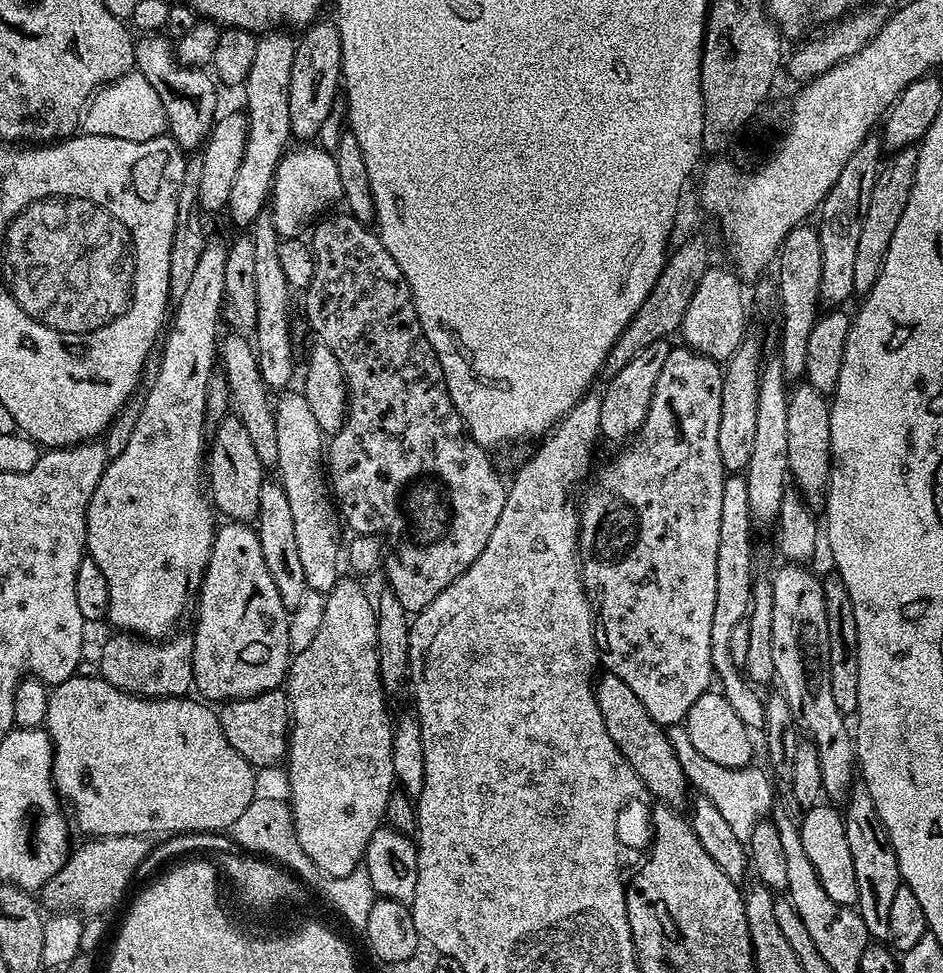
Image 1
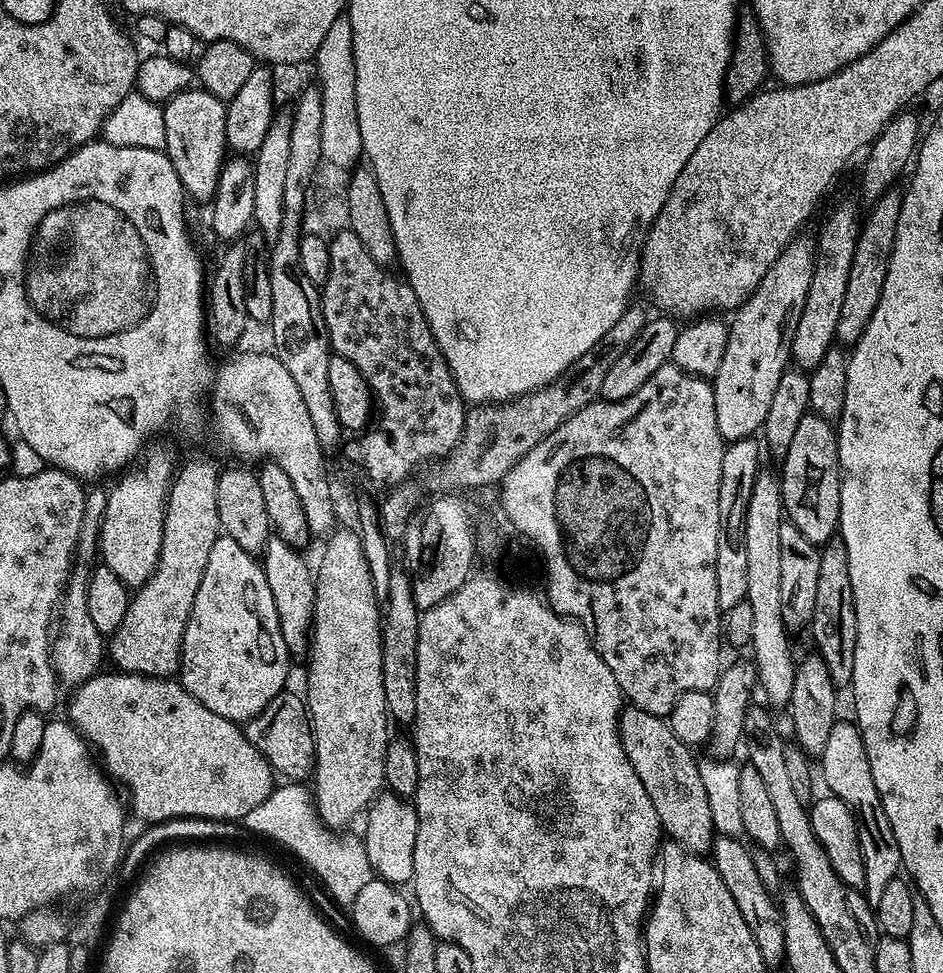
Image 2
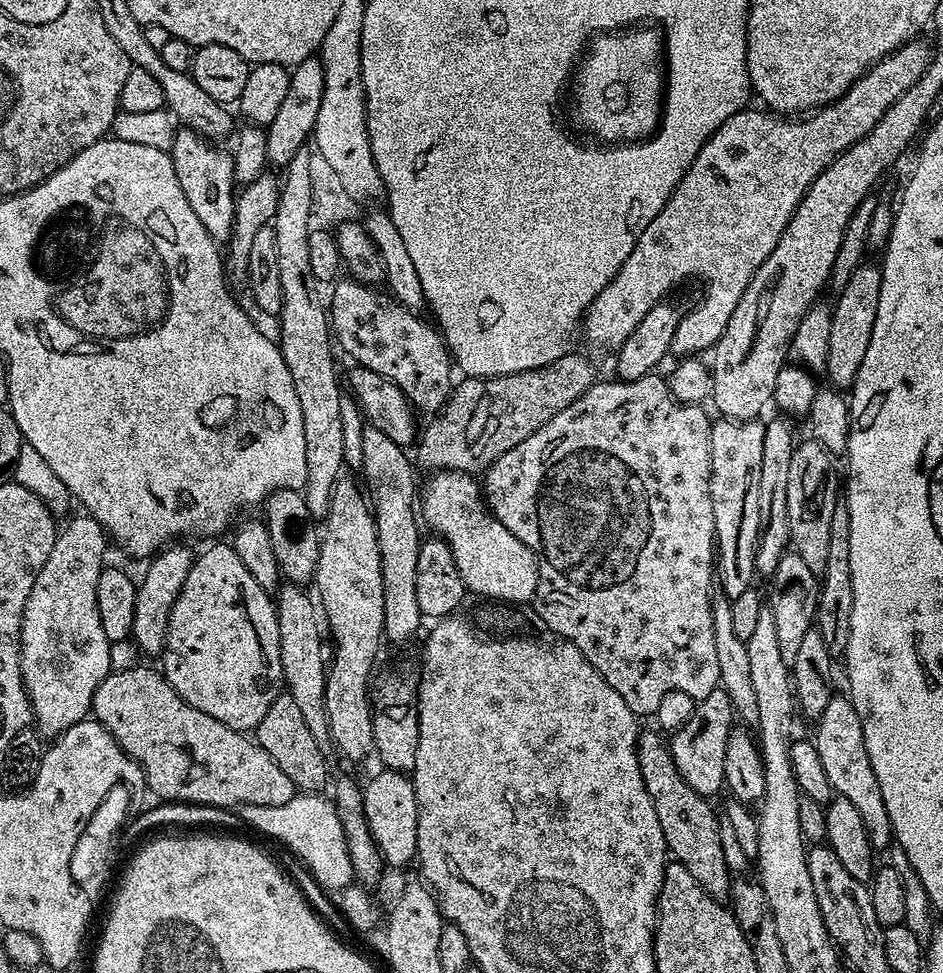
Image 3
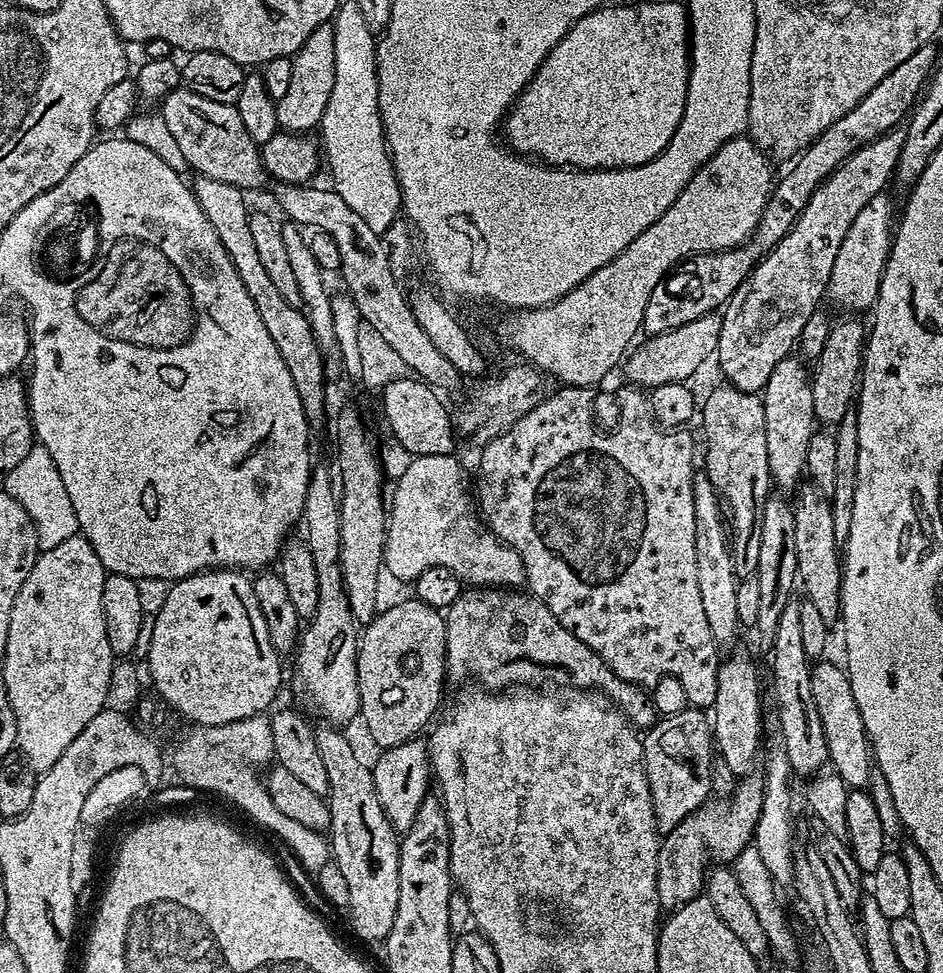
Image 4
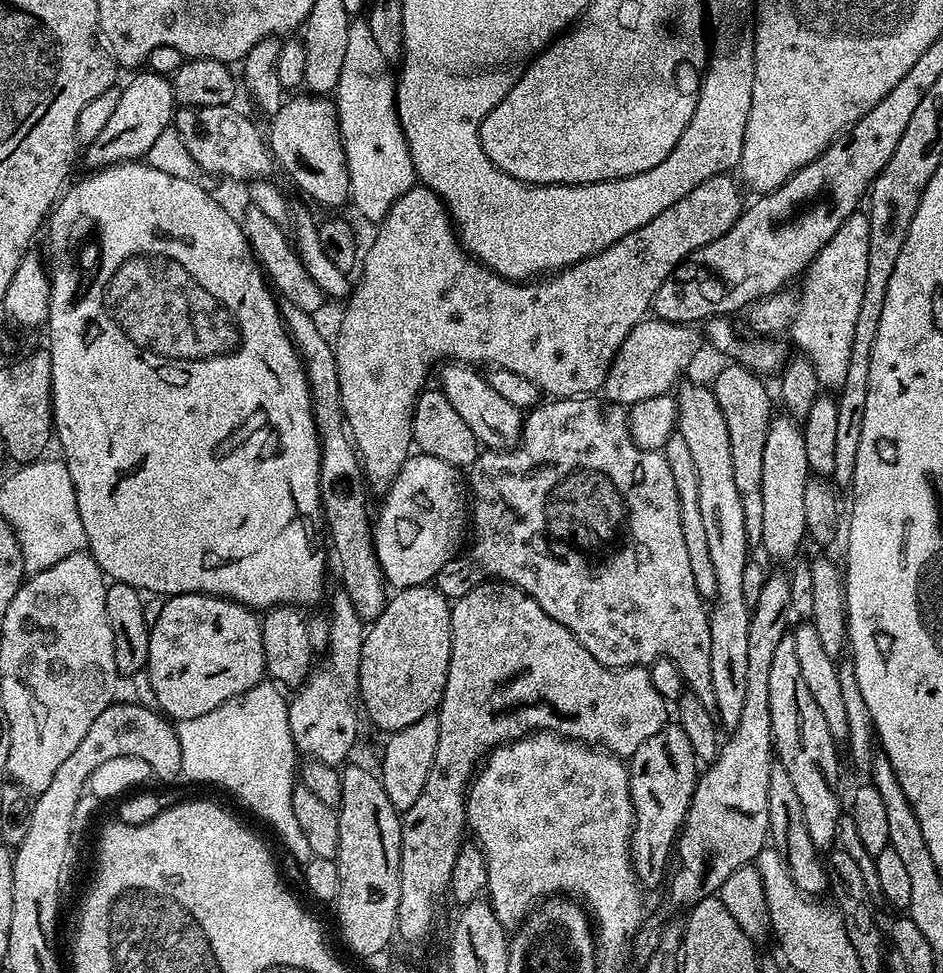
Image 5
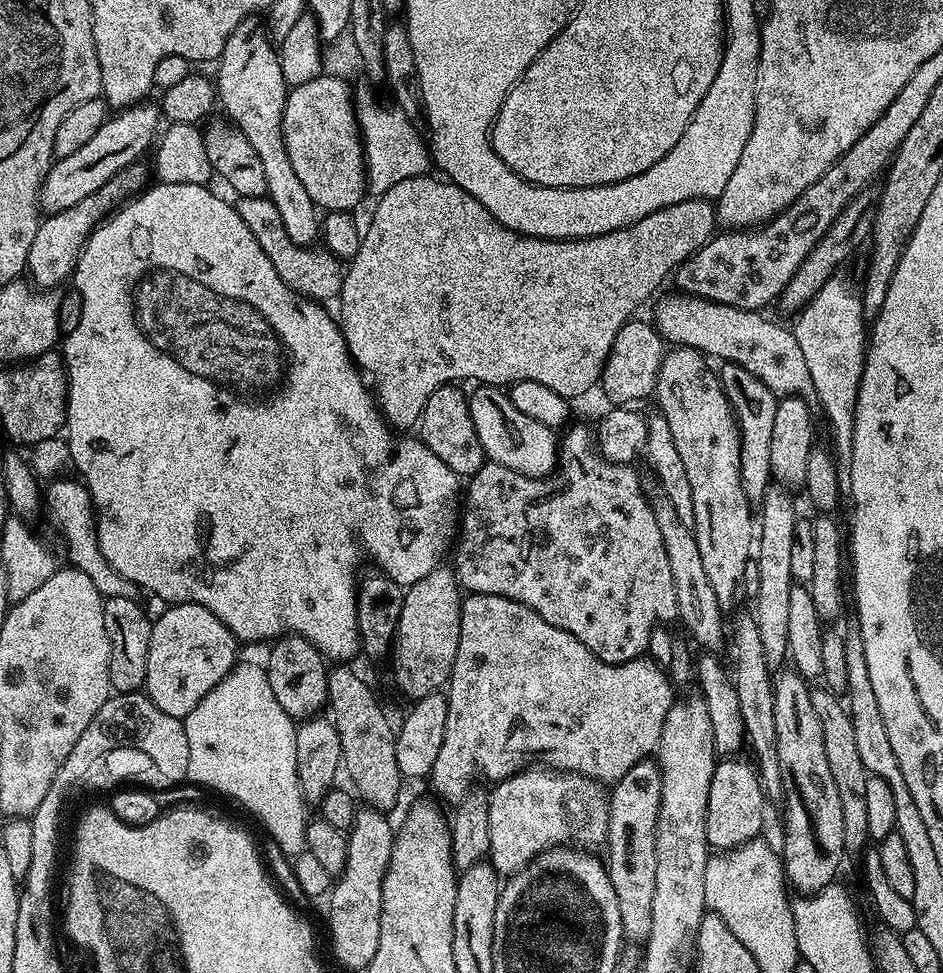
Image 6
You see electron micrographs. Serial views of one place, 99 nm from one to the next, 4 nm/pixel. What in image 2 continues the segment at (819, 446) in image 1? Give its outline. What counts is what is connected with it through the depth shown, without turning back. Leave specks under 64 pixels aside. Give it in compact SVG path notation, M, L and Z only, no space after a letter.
M811 414L804 416L802 422L798 422L794 438L790 442L790 450L786 450L782 458L784 469L779 469L778 472L787 523L798 526L799 533L817 546L823 546L830 537L837 535L840 527L840 459L836 445L837 435L837 429L829 421Z

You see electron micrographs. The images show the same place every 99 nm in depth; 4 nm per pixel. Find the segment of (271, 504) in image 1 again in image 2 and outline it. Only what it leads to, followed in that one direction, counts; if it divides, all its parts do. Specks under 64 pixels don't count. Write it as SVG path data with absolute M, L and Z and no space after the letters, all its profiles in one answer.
M269 536L262 553L262 563L266 574L266 583L274 597L274 610L278 610L278 626L286 642L289 657L307 657L310 651L314 602L316 601L316 581L313 569L303 560L301 553L292 548L280 536Z

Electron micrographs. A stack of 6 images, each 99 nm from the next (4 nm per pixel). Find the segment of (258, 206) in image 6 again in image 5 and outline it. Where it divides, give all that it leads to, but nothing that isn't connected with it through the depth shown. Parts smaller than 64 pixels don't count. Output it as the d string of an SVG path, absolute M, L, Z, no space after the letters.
M253 206L246 208L244 216L242 215L244 237L248 239L252 254L256 257L256 262L260 265L265 277L270 281L271 287L283 299L294 302L298 310L306 310L313 314L319 313L319 308L326 303L324 292L307 273L285 229L279 228L270 218L266 218L260 209Z

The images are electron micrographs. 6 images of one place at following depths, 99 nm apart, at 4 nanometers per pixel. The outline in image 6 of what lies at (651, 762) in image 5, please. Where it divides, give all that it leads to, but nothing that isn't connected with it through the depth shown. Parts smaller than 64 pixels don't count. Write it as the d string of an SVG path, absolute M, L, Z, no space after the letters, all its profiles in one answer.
M649 758L630 766L622 778L611 785L608 797L608 838L606 867L608 877L618 894L618 910L622 910L622 926L629 937L647 938L652 925L654 878L658 875L656 827L662 798L660 766Z

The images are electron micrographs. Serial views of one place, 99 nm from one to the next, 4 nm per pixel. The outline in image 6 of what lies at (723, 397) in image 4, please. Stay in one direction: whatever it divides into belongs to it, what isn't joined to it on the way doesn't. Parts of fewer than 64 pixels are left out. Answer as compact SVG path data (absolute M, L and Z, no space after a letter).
M721 363L718 368L720 388L726 394L728 404L732 407L732 414L736 418L736 426L740 430L740 469L742 470L742 490L746 494L748 503L756 506L763 501L765 490L770 487L773 479L770 464L770 438L773 437L774 412L778 398L762 381L754 378L750 370L744 370L737 364Z

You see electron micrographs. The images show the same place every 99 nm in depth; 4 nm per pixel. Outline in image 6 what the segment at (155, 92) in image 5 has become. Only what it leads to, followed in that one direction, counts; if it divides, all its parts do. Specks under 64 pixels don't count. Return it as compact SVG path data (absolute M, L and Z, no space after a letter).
M143 100L113 113L98 128L94 137L76 153L53 159L52 168L40 187L41 209L48 214L70 210L70 206L78 206L78 202L100 189L126 165L137 163L147 148L149 151L153 145L161 120L159 105L153 101L150 103L150 100Z

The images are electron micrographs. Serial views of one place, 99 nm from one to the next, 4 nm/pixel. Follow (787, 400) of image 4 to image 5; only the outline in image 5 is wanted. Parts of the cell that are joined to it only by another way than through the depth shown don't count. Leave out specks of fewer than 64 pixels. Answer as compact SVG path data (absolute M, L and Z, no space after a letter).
M787 414L777 415L768 427L766 446L762 449L762 538L759 547L764 548L768 556L777 556L780 560L791 561L800 543L806 540L805 491L806 482L810 478L806 462L806 442L803 427Z

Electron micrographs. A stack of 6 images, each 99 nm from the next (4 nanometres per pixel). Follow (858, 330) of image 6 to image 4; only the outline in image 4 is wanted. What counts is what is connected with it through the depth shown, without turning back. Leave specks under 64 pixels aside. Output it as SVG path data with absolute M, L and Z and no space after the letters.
M887 191L874 194L874 198L870 198L870 202L862 206L862 211L855 216L850 230L846 230L846 238L842 238L838 258L834 258L834 270L830 270L826 300L828 304L830 302L845 308L848 311L845 313L860 314L856 312L864 312L867 308L869 311L878 298L888 251L892 249L894 217L898 212L888 195Z

